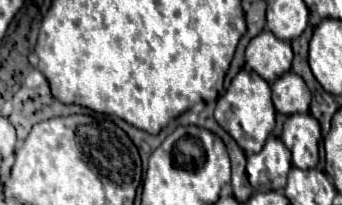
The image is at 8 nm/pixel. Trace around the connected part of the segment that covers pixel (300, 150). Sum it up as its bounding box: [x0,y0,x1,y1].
[282,115,322,169]

